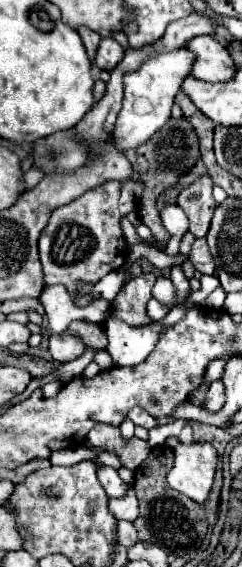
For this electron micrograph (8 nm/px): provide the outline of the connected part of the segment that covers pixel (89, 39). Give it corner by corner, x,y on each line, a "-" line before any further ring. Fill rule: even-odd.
79,28
77,32
79,32
79,36
81,36
83,44
85,44
87,56
89,56
91,60
95,60
95,52
97,52
97,46
99,46
99,42
101,42
99,34
95,34
95,32
89,30
89,28

